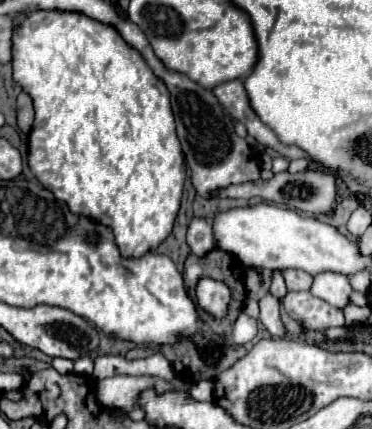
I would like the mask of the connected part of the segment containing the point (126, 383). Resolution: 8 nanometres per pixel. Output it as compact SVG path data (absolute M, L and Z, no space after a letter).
M117 375L117 377L97 381L95 395L97 395L101 407L107 407L107 409L135 409L137 407L137 395L145 387L155 387L161 393L169 387L189 389L189 383L183 383L181 379L163 381L163 379L157 379L157 377Z

